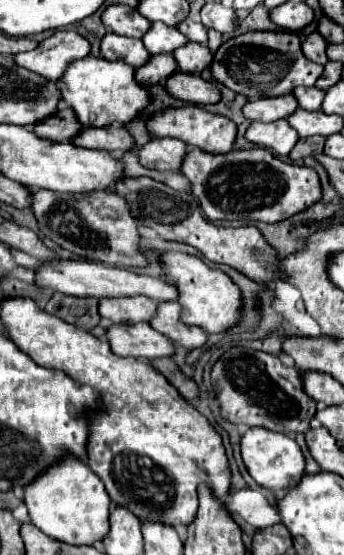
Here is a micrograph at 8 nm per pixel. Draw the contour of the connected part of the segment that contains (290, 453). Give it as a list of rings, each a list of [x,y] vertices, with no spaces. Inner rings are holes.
[[[247,428],[247,432],[241,436],[241,458],[251,478],[259,486],[275,492],[295,486],[305,472],[305,458],[297,442],[285,434],[269,432],[267,428]]]

